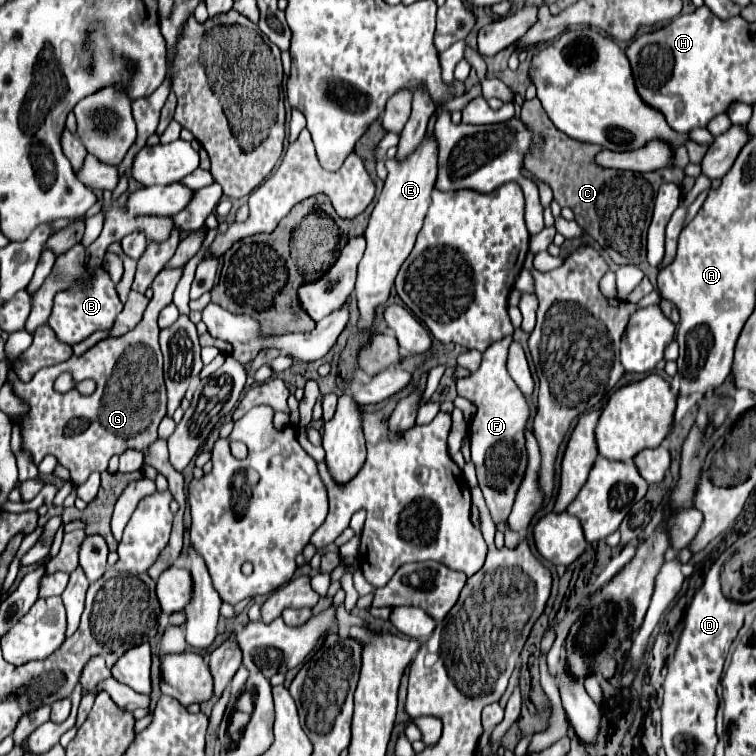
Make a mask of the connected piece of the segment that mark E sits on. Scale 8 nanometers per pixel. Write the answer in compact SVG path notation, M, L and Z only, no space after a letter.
M427 139L419 145L419 149L403 163L397 163L395 159L387 159L385 167L389 171L383 193L379 195L379 201L371 213L369 227L365 231L367 239L367 249L365 255L359 263L359 273L357 273L357 285L355 285L355 295L357 295L357 305L359 305L359 333L369 335L373 331L373 321L375 321L375 309L379 305L385 305L395 277L399 273L399 267L403 261L409 257L415 237L423 227L423 219L427 213L427 207L431 203L431 189L435 187L435 177L437 177L437 145L435 139Z

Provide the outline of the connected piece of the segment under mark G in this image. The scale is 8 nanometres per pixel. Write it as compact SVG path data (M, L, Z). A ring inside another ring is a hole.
M167 267L155 277L151 285L153 299L149 301L141 323L125 335L107 337L79 357L71 355L71 359L55 367L41 369L29 383L23 383L13 371L7 373L5 381L13 387L13 393L21 403L27 405L27 411L21 415L21 449L31 453L35 465L39 465L45 455L55 455L59 463L71 471L71 479L81 485L93 471L103 473L113 455L121 455L125 449L145 449L157 439L157 427L165 417L167 405L157 317L159 311L171 303L183 269L185 267ZM63 371L69 371L75 383L95 379L95 393L91 397L81 395L77 389L71 389L65 395L57 393L53 381Z

